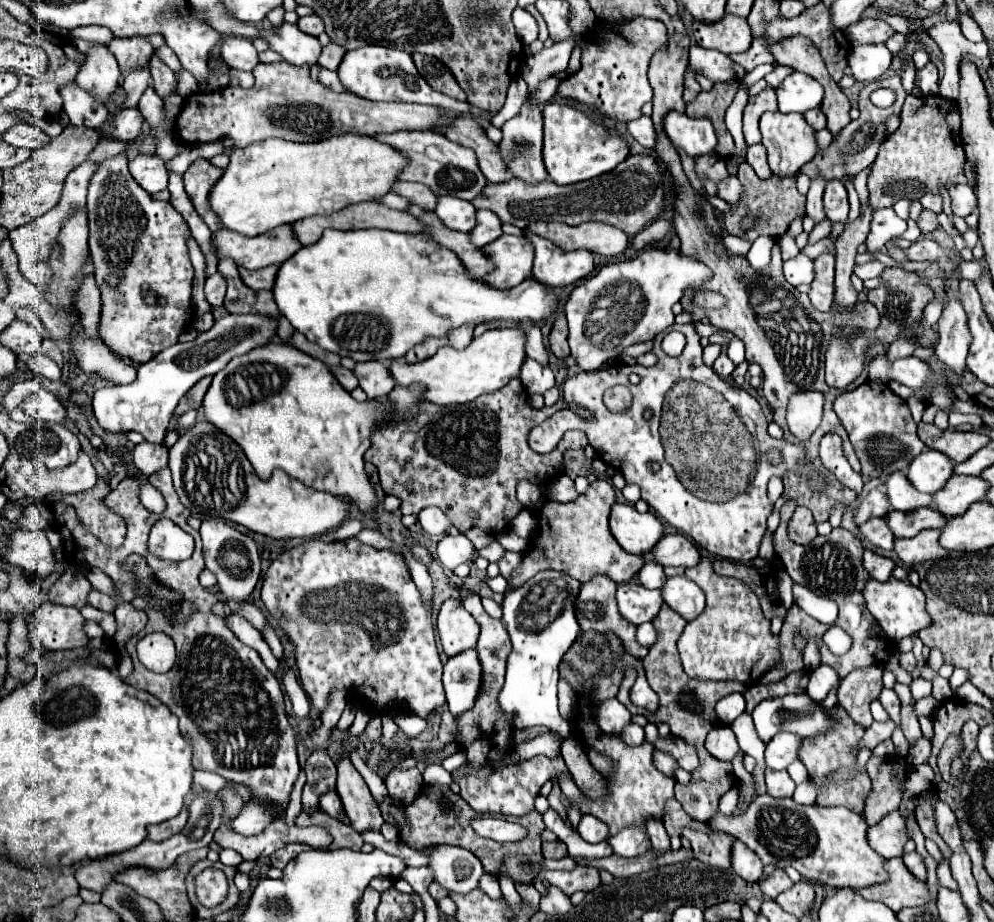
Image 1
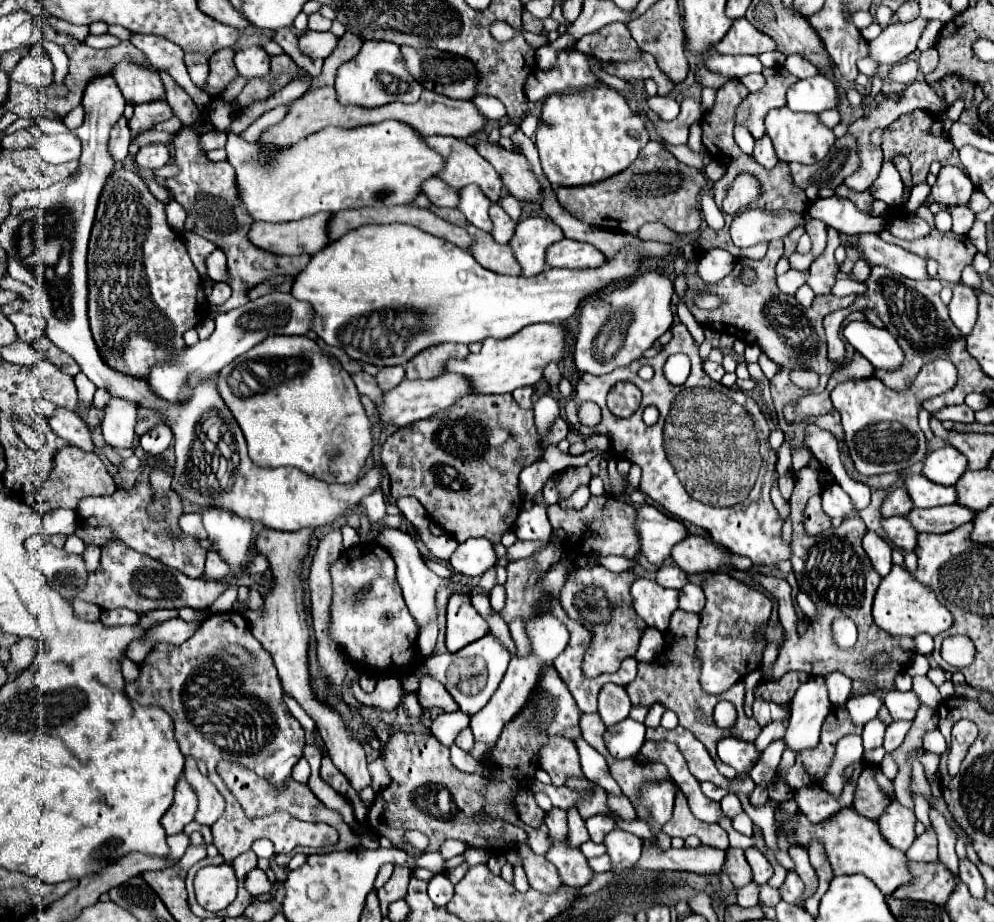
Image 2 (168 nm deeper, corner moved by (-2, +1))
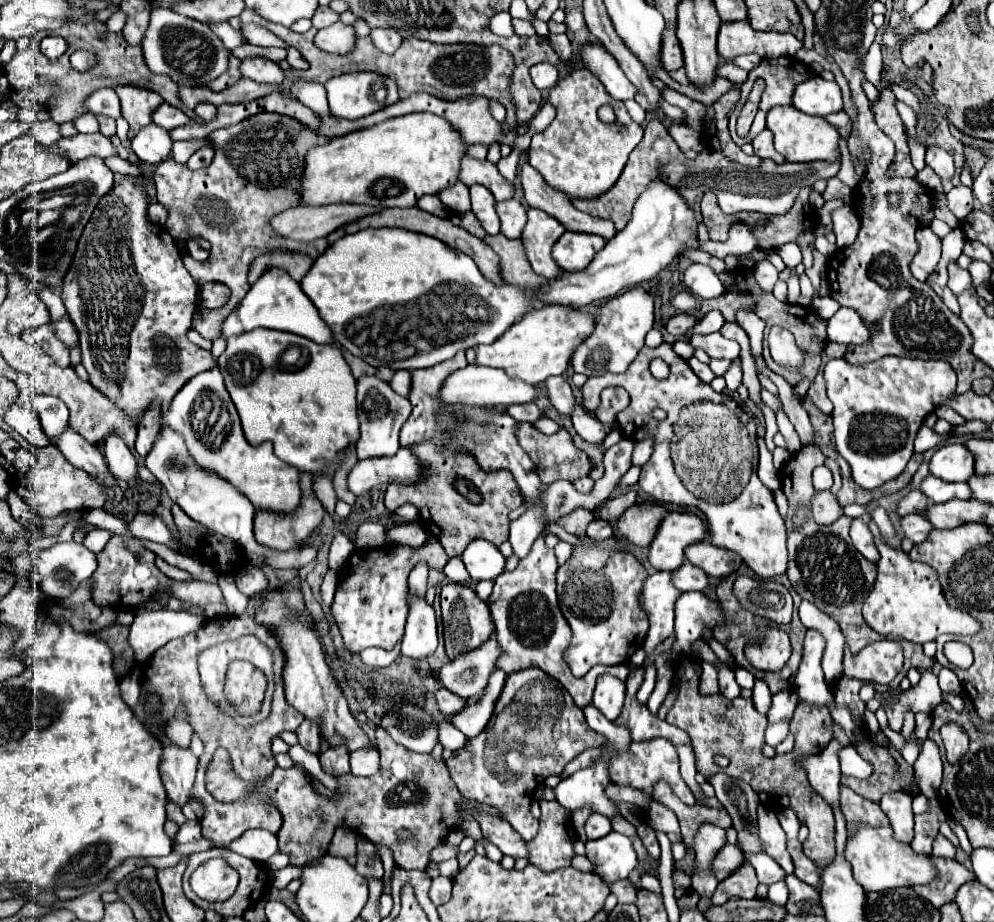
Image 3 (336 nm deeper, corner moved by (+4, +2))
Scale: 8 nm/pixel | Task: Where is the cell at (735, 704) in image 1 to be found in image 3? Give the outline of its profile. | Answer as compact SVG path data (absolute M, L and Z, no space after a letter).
M742 667L736 671L736 681L742 689L752 689L754 687L754 675L750 671L742 669Z

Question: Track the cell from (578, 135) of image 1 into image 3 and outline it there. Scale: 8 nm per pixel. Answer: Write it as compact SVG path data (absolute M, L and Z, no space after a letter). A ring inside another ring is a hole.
M576 69L570 77L560 79L550 89L548 101L558 113L542 133L532 137L528 163L550 187L566 193L570 199L594 199L606 193L618 181L632 149L640 143L642 127L630 119L624 103L614 101L602 89L602 83L588 69ZM602 105L614 107L614 123L602 123L598 119L598 107Z

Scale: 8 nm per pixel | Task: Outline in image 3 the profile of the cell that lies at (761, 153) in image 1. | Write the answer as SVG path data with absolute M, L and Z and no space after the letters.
M764 129L758 137L754 137L754 141L752 141L752 145L754 145L754 153L758 155L758 157L768 157L768 159L772 159L772 161L776 161L776 163L784 163L786 159L774 149L774 141L772 141L774 137L772 137L772 131L770 129Z

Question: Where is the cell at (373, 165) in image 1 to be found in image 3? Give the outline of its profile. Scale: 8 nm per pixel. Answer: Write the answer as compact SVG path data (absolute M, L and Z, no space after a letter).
M410 113L388 119L380 125L330 139L326 145L310 149L306 155L306 173L302 177L302 205L318 207L328 203L362 203L382 207L414 207L422 195L436 195L458 181L460 161L466 145L446 119L434 113Z

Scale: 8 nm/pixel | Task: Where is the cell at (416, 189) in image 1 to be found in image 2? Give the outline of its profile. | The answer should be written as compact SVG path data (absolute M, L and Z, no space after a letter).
M428 178L422 184L422 194L428 196L428 200L436 206L446 206L446 208L456 208L458 202L458 190L452 190L446 182L440 178Z

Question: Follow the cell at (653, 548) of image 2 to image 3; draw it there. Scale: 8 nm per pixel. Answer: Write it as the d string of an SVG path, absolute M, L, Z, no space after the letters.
M668 513L650 545L650 563L658 571L676 571L684 563L684 549L708 539L708 525L694 513Z

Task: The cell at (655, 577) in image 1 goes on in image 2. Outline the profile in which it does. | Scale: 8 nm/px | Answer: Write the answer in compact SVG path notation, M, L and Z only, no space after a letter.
M670 566L670 568L660 568L656 572L656 582L660 586L664 586L664 588L676 588L676 590L680 590L688 582L688 576L678 566Z

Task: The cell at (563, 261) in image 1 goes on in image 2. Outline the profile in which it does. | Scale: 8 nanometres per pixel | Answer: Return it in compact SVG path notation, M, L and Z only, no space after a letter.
M564 238L554 242L546 250L546 264L550 268L570 268L570 270L584 270L584 268L598 268L606 262L604 254L596 250L592 244L576 242Z

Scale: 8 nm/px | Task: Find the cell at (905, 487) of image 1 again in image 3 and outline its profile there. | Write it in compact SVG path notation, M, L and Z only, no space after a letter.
M928 475L922 485L920 491L926 493L926 497L932 503L946 503L950 499L970 499L972 491L968 483L950 483L950 481L942 481L938 477Z

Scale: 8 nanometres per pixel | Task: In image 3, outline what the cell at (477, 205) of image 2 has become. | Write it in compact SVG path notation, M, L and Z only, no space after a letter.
M472 185L470 197L472 197L472 211L478 217L478 221L482 223L482 227L486 229L486 233L498 235L500 233L500 219L494 209L496 199L490 193L490 189L486 189L482 185Z

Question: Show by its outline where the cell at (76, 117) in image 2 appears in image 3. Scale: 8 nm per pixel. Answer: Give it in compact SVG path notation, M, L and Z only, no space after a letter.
M86 113L86 115L78 117L74 121L74 125L76 125L76 129L80 133L98 133L98 121L96 121L96 117L92 113Z

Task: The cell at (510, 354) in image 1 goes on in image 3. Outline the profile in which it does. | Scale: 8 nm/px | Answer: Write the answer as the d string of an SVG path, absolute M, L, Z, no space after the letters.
M544 305L540 309L528 311L520 321L514 323L502 337L490 345L476 347L478 365L506 369L510 377L530 381L532 385L544 383L552 375L562 375L568 367L568 361L574 349L592 335L596 319L592 313L566 307L566 305Z

